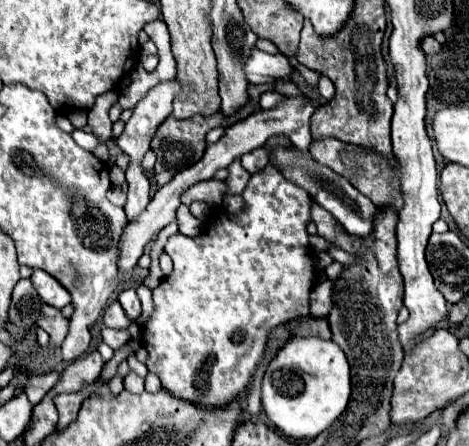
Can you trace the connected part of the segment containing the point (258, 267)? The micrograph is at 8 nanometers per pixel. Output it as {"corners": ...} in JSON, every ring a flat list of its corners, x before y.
{"corners":[[269,163,265,167,265,171,251,175,247,189,243,191,243,199,245,199,245,207,239,213,227,213,221,211,215,225,209,223,207,231,201,233,199,237,185,237,181,233,171,235,167,245,165,245,165,253,173,259,173,273,169,277,165,277,157,289,153,289,153,305,155,311,149,317,149,321,143,325,141,329,141,345,147,349,149,357,145,361,149,373,155,373,161,379,161,385,165,391,169,391,173,397,179,397,183,401,189,401,193,405,199,405,203,409,221,409,225,405,229,405,231,401,239,399,241,393,245,393,269,339,269,333,283,325,289,323,293,319,299,317,307,317,309,315,309,293,313,289,313,257,311,257,311,247,309,247,309,233,307,233,307,223,311,221,309,209,311,209,311,197,307,191,303,191,301,187,293,185,291,181,287,181,275,167,273,163]]}

